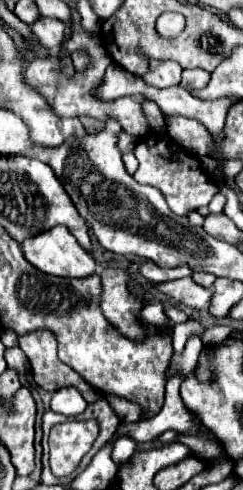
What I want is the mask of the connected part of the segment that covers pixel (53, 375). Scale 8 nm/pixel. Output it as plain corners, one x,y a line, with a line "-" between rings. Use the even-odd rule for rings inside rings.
36,329
20,337
20,349
30,363
30,375
38,387
44,391
58,391
62,387
76,387
84,401
90,405
102,397
68,365
64,365
56,355
56,337
48,329

